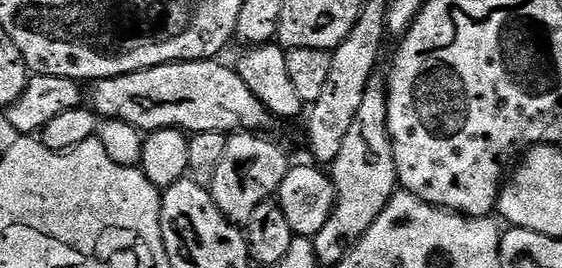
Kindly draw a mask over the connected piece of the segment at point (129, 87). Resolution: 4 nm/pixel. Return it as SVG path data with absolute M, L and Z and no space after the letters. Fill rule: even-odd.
M216 59L206 61L176 61L173 65L159 65L137 73L123 73L121 77L106 77L95 82L96 94L90 101L95 112L104 119L119 119L135 125L141 131L179 129L189 135L216 132L231 135L237 131L264 131L270 122L268 109L246 87L235 68L227 69Z

